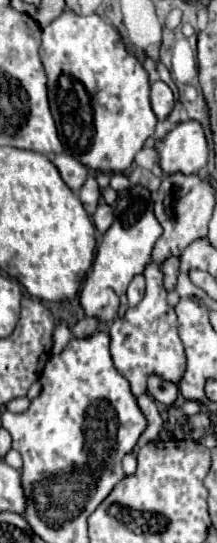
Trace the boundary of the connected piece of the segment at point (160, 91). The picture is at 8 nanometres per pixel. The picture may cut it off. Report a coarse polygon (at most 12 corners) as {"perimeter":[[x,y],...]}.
{"perimeter":[[162,80],[152,84],[150,100],[158,120],[168,120],[174,94]]}

